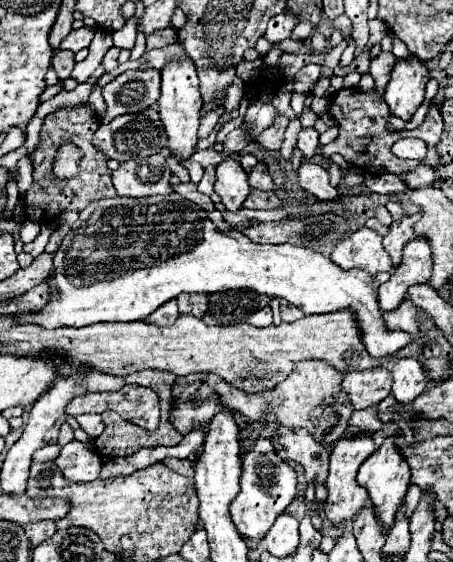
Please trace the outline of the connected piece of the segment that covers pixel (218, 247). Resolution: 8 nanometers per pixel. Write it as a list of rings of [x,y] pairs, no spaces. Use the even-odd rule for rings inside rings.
[[[169,193],[169,195],[155,195],[155,197],[145,197],[145,199],[131,199],[131,197],[109,197],[109,199],[99,199],[97,203],[89,203],[81,213],[79,219],[71,225],[71,229],[67,231],[67,235],[63,237],[63,243],[59,245],[57,253],[53,255],[53,271],[47,279],[49,285],[49,301],[43,309],[39,311],[31,311],[31,313],[19,313],[19,323],[35,323],[47,329],[55,329],[55,327],[87,327],[93,323],[101,323],[101,321],[143,321],[147,315],[151,315],[157,307],[161,307],[163,303],[167,303],[169,299],[175,299],[181,293],[217,293],[217,291],[227,291],[227,289],[253,289],[257,293],[265,293],[271,297],[283,297],[287,299],[291,305],[299,307],[305,315],[317,315],[317,313],[335,313],[339,309],[351,309],[355,315],[355,321],[359,323],[359,333],[363,339],[363,345],[367,349],[367,353],[375,359],[379,357],[387,357],[387,355],[395,355],[397,351],[401,351],[403,347],[407,347],[411,343],[411,337],[405,335],[405,331],[393,329],[389,331],[385,327],[383,315],[379,311],[377,301],[377,291],[373,287],[373,277],[367,275],[363,269],[341,269],[337,267],[331,259],[327,259],[321,253],[315,253],[313,249],[307,247],[297,247],[297,245],[259,245],[259,243],[251,243],[251,239],[247,239],[241,231],[219,231],[207,217],[205,211],[199,209],[195,203],[189,203],[187,199],[183,199],[179,193]]]

